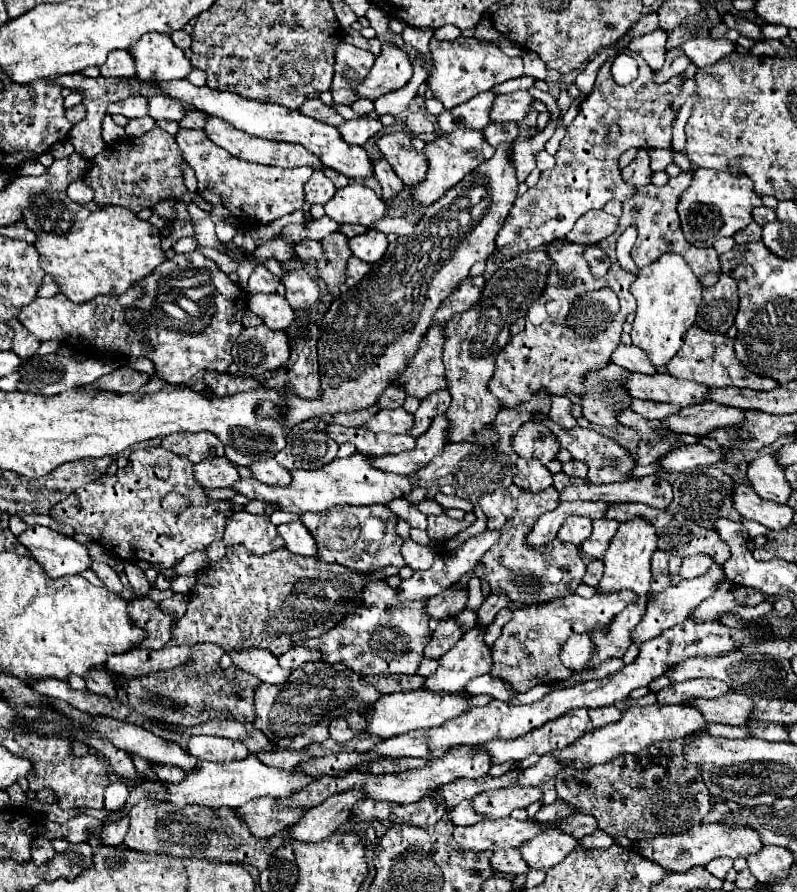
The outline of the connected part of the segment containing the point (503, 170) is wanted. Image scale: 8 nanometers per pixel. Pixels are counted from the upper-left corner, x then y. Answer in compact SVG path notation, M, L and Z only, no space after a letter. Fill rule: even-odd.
M512 142L498 144L496 154L486 164L466 174L442 200L428 206L412 236L398 236L382 260L372 264L366 278L332 302L332 308L324 314L318 338L322 398L300 400L284 388L286 402L290 402L286 412L288 426L296 426L312 416L372 406L406 370L406 364L414 358L428 328L434 324L434 312L442 300L458 288L460 280L468 278L468 270L476 262L486 260L496 248L496 234L518 196L510 148Z

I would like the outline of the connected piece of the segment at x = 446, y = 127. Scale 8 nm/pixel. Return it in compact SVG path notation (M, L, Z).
M488 90L474 96L466 104L460 104L452 110L444 110L438 116L440 130L448 134L458 128L486 128L490 124L490 104L494 104L496 98L498 94Z

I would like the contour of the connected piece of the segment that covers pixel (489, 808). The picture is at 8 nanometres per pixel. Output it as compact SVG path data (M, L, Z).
M512 786L512 788L498 788L498 790L486 790L478 796L472 798L474 810L490 820L506 818L514 808L526 808L532 802L542 802L542 788L522 788L522 786Z

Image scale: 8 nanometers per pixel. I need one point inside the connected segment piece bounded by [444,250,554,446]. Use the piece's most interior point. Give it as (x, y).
(473, 340)

